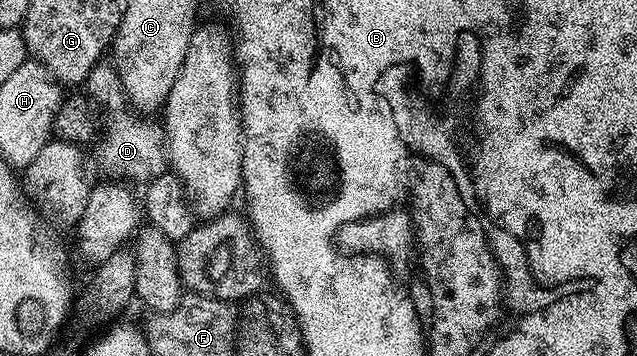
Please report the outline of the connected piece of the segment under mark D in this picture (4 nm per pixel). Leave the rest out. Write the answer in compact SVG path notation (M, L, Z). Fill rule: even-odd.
M118 108L107 110L106 116L110 121L107 124L105 121L104 131L101 133L102 141L100 136L93 145L94 156L98 159L99 166L110 175L107 177L121 178L126 182L134 182L130 180L149 182L162 175L168 168L166 130L159 121L157 124L152 120L154 118L143 118L133 111L130 112L121 112ZM105 128L106 133L104 133Z

